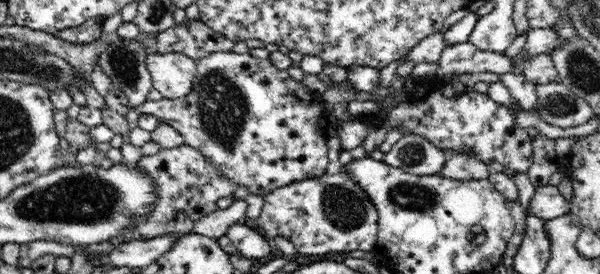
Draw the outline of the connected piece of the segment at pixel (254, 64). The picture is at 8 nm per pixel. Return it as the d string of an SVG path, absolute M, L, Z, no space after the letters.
M231 50L212 53L198 60L196 68L192 92L183 100L146 101L132 108L140 115L153 115L171 125L184 137L186 145L198 148L212 159L222 176L230 178L234 184L246 185L250 193L265 196L284 185L322 177L331 169L326 139L332 131L318 125L318 121L328 114L321 105L320 94L310 93L302 83L293 81L285 70L277 69L268 59L256 59L248 53L233 53Z

